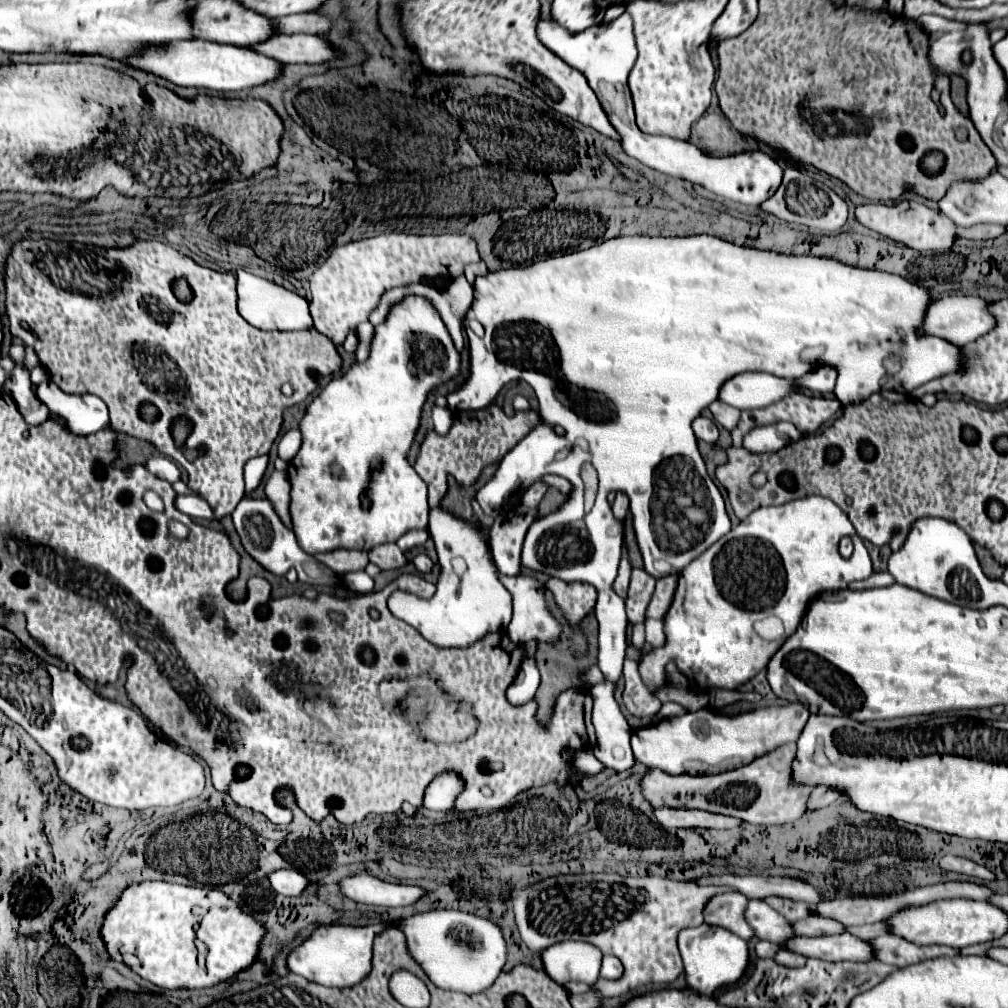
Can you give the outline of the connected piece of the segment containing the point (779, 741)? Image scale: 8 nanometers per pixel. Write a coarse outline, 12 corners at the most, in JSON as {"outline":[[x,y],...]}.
{"outline":[[798,704],[702,708],[632,732],[666,774],[718,774],[796,742]]}

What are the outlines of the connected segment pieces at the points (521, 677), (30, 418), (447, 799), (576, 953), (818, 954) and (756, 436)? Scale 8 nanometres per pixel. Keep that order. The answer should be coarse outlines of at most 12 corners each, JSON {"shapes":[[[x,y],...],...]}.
{"shapes":[[[538,640],[526,646],[526,660],[506,690],[514,706],[534,698],[540,674],[534,662]],[[32,348],[26,362],[16,364],[6,388],[10,390],[24,422],[38,426],[50,418],[28,378],[40,364]],[[442,772],[426,788],[422,806],[450,810],[464,780]],[[586,942],[542,952],[558,982],[596,982],[602,952]],[[850,934],[794,938],[780,944],[828,962],[870,960],[866,940]],[[778,422],[750,430],[744,448],[777,452],[800,440],[794,424]]]}

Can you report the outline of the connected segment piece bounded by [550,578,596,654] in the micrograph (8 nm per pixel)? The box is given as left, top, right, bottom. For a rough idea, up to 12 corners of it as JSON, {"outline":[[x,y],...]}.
{"outline":[[550,578],[556,604],[574,626],[574,648],[586,652],[578,622],[594,608],[596,590],[586,582]]}

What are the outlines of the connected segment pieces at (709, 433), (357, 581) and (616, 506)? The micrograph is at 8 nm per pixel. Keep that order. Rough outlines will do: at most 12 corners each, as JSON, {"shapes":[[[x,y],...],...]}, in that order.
{"shapes":[[[698,416],[692,430],[698,440],[714,444],[718,428],[712,420]],[[348,572],[342,580],[356,594],[372,592],[366,572]],[[616,492],[612,512],[620,522],[628,512],[628,496]]]}

